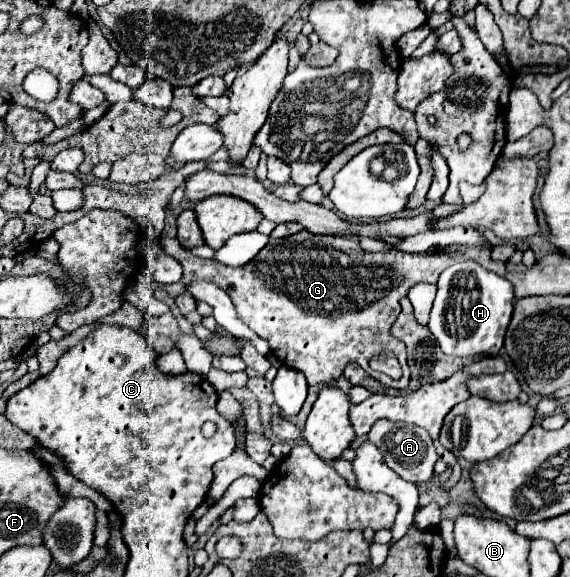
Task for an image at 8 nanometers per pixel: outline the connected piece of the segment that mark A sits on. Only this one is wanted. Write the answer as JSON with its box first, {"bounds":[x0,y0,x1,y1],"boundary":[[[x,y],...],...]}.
{"bounds":[367,420,437,484],"boundary":[[[379,420],[373,424],[371,432],[367,434],[369,442],[373,442],[379,452],[385,458],[385,464],[399,474],[403,480],[419,484],[419,482],[427,482],[433,476],[433,464],[437,462],[437,452],[433,446],[431,436],[427,434],[425,428],[421,426],[411,426],[405,422],[389,422],[389,420]]]}

